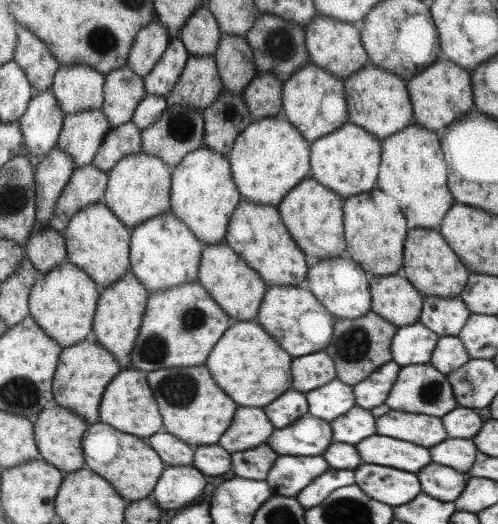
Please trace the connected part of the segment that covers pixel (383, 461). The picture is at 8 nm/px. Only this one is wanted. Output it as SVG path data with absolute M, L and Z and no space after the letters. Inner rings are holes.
M368 436L356 444L360 460L366 464L378 464L388 468L398 468L402 472L418 472L422 466L430 464L428 450L402 440L392 440L388 436Z

